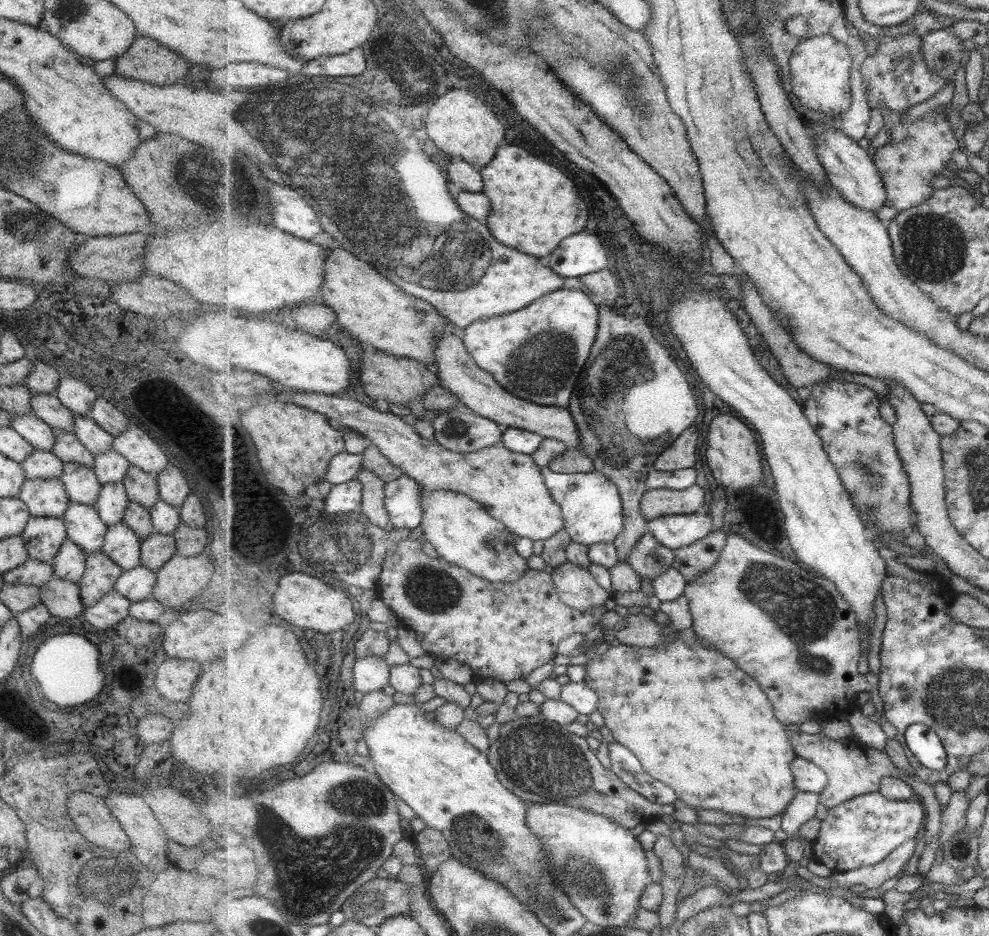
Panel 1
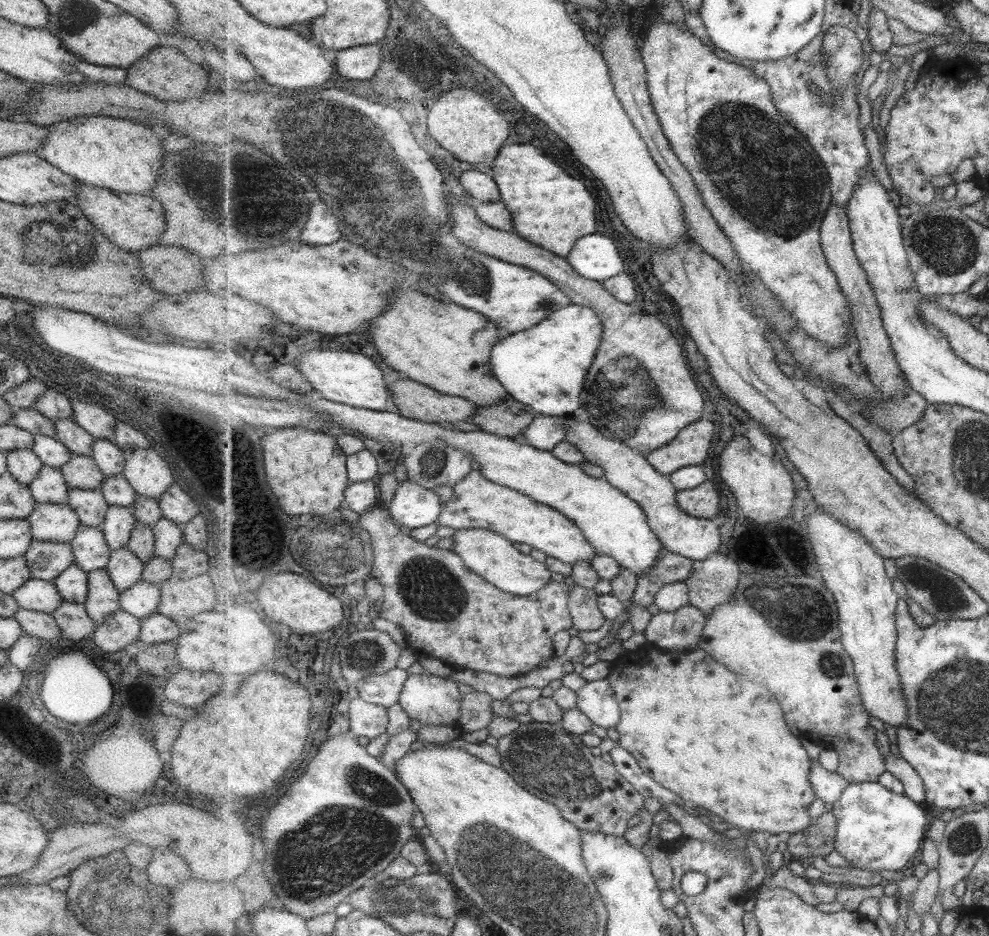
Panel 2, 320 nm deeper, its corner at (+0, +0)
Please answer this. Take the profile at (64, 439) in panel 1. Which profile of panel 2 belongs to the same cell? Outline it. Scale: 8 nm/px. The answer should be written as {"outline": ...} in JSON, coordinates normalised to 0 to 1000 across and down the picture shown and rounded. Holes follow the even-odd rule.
{"outline":[[[73,485],[71,490],[61,500],[66,517],[72,521],[96,524],[105,514],[105,506],[98,500],[91,487]]]}

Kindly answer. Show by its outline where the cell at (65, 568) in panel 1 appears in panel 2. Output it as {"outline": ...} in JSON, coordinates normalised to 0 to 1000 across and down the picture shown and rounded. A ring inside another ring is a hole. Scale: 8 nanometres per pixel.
{"outline":[[[76,601],[71,603],[54,621],[60,638],[75,645],[86,644],[88,636],[88,612]]]}

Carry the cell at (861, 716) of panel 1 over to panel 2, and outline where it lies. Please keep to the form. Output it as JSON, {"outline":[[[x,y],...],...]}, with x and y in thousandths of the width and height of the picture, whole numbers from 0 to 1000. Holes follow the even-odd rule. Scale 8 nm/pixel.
{"outline":[[[900,806],[894,810],[897,823],[914,838],[914,848],[927,859],[934,860],[938,853],[931,828],[913,809]]]}

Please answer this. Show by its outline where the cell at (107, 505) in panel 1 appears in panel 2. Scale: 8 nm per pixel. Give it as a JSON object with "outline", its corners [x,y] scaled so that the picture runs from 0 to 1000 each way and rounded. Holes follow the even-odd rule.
{"outline":[[[132,541],[108,542],[102,560],[99,562],[104,569],[107,582],[111,588],[125,584],[131,574],[132,565],[138,559]]]}

